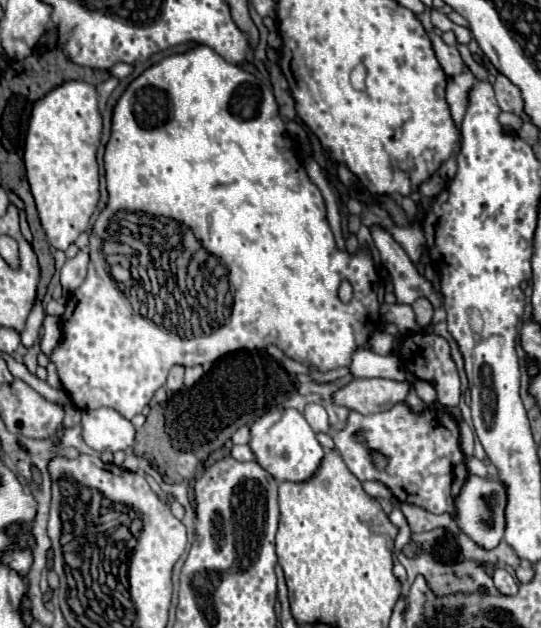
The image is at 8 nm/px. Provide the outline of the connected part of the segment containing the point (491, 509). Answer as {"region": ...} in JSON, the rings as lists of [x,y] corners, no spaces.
{"region":[[[490,471],[486,477],[478,477],[478,475],[468,477],[454,505],[456,505],[456,525],[466,537],[470,537],[478,547],[486,551],[498,547],[506,529],[506,517],[504,517],[506,485],[502,485],[502,481],[496,479],[494,471]]]}

